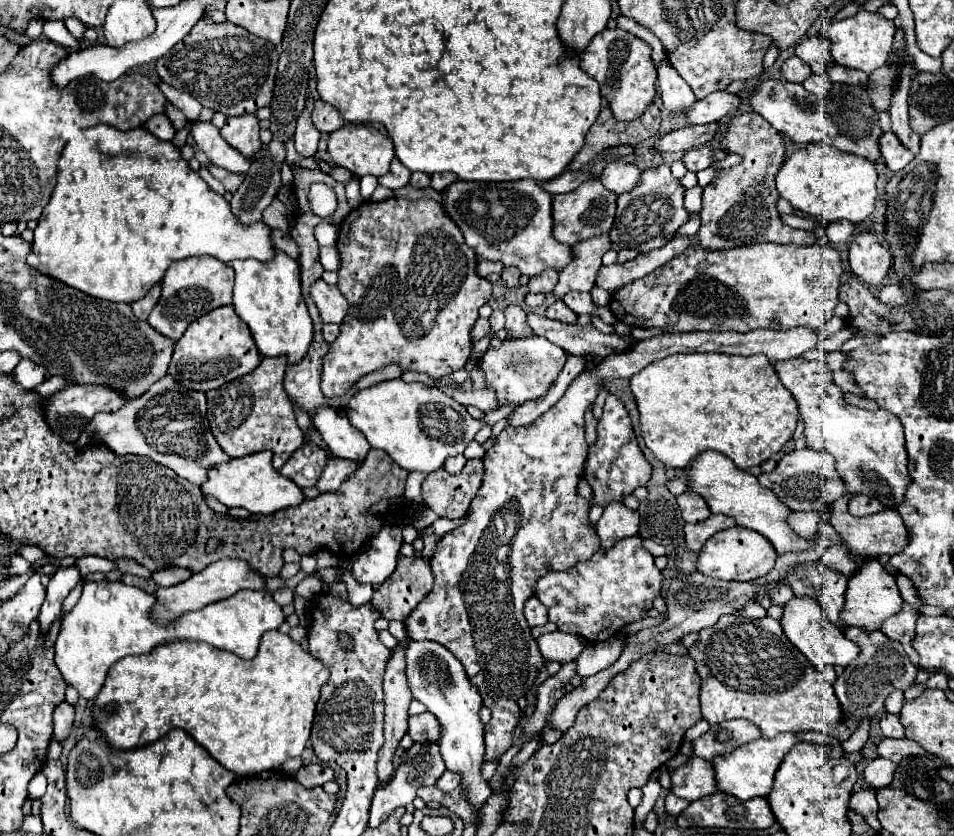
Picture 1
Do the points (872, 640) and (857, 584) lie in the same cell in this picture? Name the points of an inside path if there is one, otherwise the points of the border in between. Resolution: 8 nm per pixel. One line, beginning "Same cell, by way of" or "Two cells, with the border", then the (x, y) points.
Two cells, with the border (842, 627), (858, 626), (863, 628), (863, 630), (868, 631), (875, 631), (880, 629)

